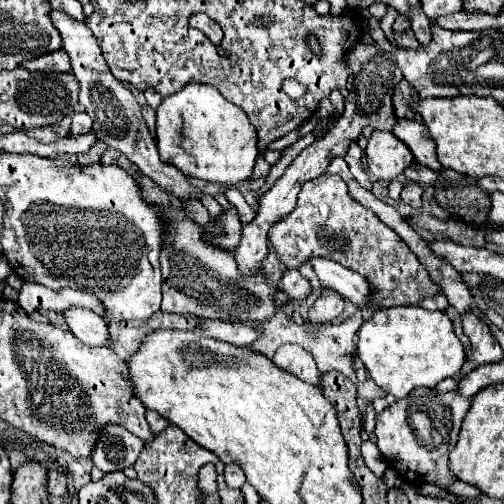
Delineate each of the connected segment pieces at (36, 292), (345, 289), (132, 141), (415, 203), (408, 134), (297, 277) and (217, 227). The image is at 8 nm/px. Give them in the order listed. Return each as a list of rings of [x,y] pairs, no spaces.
[[[23,282],[21,294],[19,294],[19,306],[23,306],[27,314],[33,310],[61,312],[67,306],[90,309],[100,316],[103,316],[104,312],[102,303],[93,294],[72,288],[63,288],[59,292],[55,292],[55,290],[49,290],[45,286],[39,286],[33,282]]]
[[[311,258],[309,262],[313,264],[313,270],[317,272],[321,286],[337,290],[345,300],[349,300],[359,310],[367,308],[373,292],[371,284],[361,274],[327,258]]]
[[[51,10],[49,16],[53,20],[53,26],[59,30],[61,38],[63,38],[63,50],[71,58],[73,76],[79,82],[79,102],[85,104],[87,114],[91,114],[91,118],[93,118],[95,136],[101,142],[105,142],[107,146],[123,152],[145,176],[149,176],[155,184],[159,184],[159,188],[165,190],[167,194],[173,194],[179,200],[199,200],[203,192],[199,188],[195,188],[183,176],[183,172],[161,162],[157,144],[151,138],[151,134],[145,126],[145,120],[141,116],[141,106],[137,104],[131,90],[125,88],[123,82],[119,82],[109,72],[109,66],[101,54],[101,48],[99,48],[95,36],[89,32],[89,28],[83,22],[77,22],[71,16],[65,16],[65,12],[61,12],[61,10]]]
[[[407,182],[401,190],[401,200],[413,208],[421,208],[421,194],[423,194],[423,188],[417,182]]]
[[[397,118],[397,124],[393,126],[393,134],[409,146],[409,150],[413,152],[419,164],[425,164],[433,170],[441,170],[441,164],[435,156],[435,142],[431,140],[427,128],[421,122]]]
[[[287,270],[281,278],[281,290],[291,298],[291,300],[307,300],[311,294],[311,284],[307,278],[301,276],[299,270]]]
[[[231,208],[231,210],[225,210],[217,222],[213,220],[209,222],[203,238],[215,246],[235,250],[241,238],[241,230],[243,230],[243,224],[237,216],[237,210]]]

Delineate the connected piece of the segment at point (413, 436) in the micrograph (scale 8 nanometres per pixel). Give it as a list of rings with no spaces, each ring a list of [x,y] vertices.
[[[417,388],[405,400],[395,400],[381,414],[377,414],[377,446],[387,464],[407,480],[431,482],[447,488],[455,482],[449,470],[449,452],[455,448],[457,434],[471,406],[469,398],[463,398],[457,390],[437,394],[433,388]]]

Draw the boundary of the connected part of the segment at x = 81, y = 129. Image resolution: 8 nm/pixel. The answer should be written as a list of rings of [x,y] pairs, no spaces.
[[[75,112],[73,114],[73,124],[71,124],[71,136],[79,136],[79,134],[85,134],[91,130],[91,120],[85,112]]]

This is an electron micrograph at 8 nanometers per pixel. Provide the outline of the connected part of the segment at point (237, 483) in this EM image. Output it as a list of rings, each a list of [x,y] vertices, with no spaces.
[[[227,464],[225,466],[225,480],[227,480],[229,488],[241,488],[245,484],[245,474],[243,474],[241,466]]]

